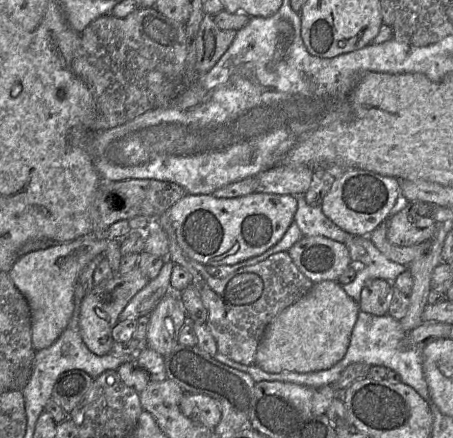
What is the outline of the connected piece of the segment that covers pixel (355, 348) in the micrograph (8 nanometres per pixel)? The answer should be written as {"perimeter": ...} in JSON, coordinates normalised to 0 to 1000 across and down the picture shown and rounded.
{"perimeter":[[[795,710],[775,763],[773,785],[764,811],[753,824],[748,824],[744,831],[722,845],[706,845],[698,849],[625,847],[618,852],[594,852],[578,845],[572,836],[563,831],[539,833],[499,815],[483,804],[479,804],[470,813],[470,817],[488,826],[490,831],[550,854],[561,872],[623,870],[669,881],[684,881],[691,886],[704,886],[720,879],[740,879],[753,852],[773,831],[804,829],[819,836],[850,836],[857,842],[876,849],[883,856],[885,872],[907,881],[909,886],[921,884],[921,890],[927,893],[936,904],[945,904],[949,911],[949,927],[954,936],[962,936],[962,925],[951,911],[945,879],[936,858],[929,811],[932,799],[909,797],[901,788],[894,788],[894,772],[898,763],[901,760],[887,749],[885,735],[870,728],[865,721],[861,721],[861,717],[852,717],[845,721],[823,721],[801,710]]]}

